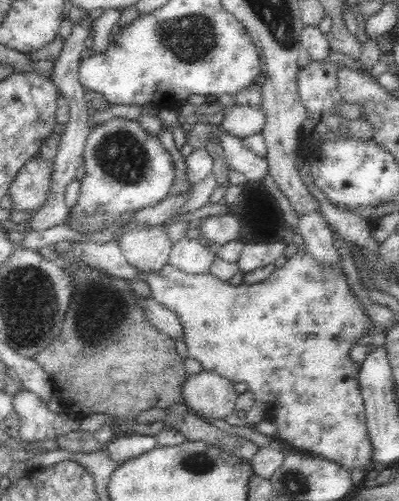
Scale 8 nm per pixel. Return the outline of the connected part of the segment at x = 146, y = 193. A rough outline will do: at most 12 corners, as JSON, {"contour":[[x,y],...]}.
{"contour":[[137,120],[91,127],[68,226],[165,199],[171,155]]}

